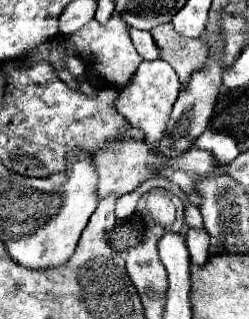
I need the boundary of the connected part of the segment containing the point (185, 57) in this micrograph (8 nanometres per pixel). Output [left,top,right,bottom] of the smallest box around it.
[151,22,209,86]

